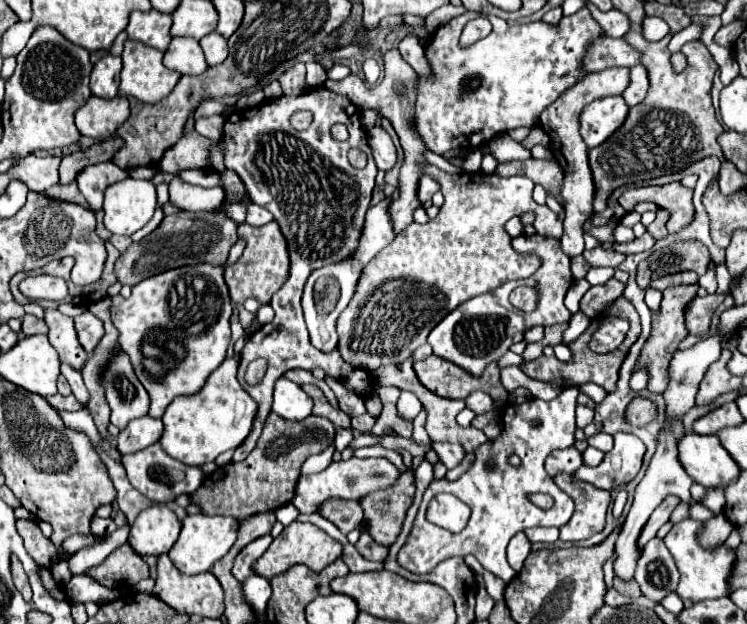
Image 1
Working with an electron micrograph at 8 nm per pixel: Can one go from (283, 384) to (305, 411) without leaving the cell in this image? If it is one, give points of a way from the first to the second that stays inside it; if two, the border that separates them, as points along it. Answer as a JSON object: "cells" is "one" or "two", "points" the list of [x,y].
{"cells":"one","points":[[295,398]]}

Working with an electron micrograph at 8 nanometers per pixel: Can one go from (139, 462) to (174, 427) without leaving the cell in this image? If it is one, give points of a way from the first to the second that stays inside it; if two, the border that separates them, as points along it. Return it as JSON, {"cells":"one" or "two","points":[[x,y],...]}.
{"cells":"two","points":[[159,442],[160,446],[171,457],[173,457],[173,459],[177,459],[177,461],[181,461],[181,463],[186,463],[187,465],[201,466]]}

